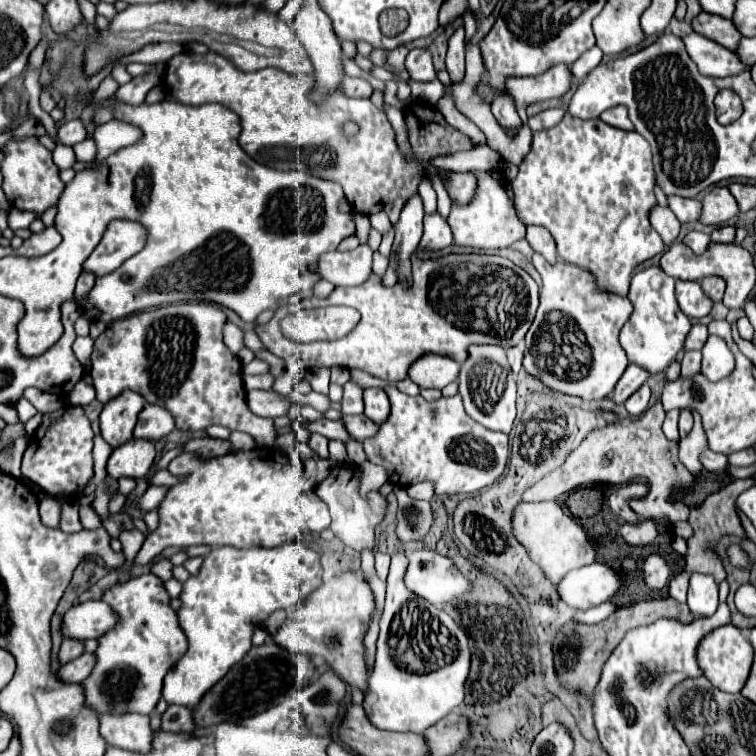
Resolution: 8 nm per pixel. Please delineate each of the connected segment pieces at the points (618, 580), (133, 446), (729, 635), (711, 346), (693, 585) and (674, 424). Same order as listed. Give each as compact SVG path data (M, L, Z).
M594 562L572 570L556 584L560 600L578 610L588 610L602 602L608 602L624 586L624 574L614 572L606 564Z
M130 440L118 446L108 458L108 474L112 478L144 478L156 458L154 444L150 440Z
M720 626L718 630L712 630L702 638L702 644L698 644L698 666L702 666L702 674L712 682L714 688L722 692L740 692L746 684L746 678L750 674L754 650L750 642L744 638L744 634L732 626Z
M710 336L702 348L702 374L708 380L722 380L734 370L734 354L718 336Z
M694 574L690 578L688 608L694 616L710 616L718 608L718 584L706 574Z
M680 410L666 412L666 420L664 420L662 430L664 430L666 438L670 438L670 440L680 440L680 436L678 436L678 412Z

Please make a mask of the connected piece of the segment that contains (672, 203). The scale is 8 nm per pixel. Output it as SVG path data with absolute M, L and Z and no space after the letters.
M666 196L668 198L668 208L676 214L680 222L694 222L700 216L700 202L698 200L688 200L688 198L678 198L678 196Z

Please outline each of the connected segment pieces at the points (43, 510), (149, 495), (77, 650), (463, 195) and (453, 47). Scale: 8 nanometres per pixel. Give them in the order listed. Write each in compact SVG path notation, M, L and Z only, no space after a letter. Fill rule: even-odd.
M44 498L40 500L40 518L46 526L50 528L58 528L58 520L60 520L60 504L52 498Z
M150 486L150 488L142 494L142 498L138 500L138 510L140 510L140 512L150 512L150 510L154 510L154 506L158 506L158 504L162 502L164 494L166 494L166 488Z
M66 638L66 640L62 642L60 650L58 650L58 662L60 662L60 664L66 664L66 662L82 656L82 652L84 652L84 648L82 648L82 642L80 642L80 640L68 640L68 638Z
M450 172L450 186L448 186L450 198L454 198L458 204L468 204L474 196L474 190L476 190L476 176L472 172L468 174Z
M465 29L460 30L450 40L450 50L446 56L446 70L452 82L462 82L465 76Z

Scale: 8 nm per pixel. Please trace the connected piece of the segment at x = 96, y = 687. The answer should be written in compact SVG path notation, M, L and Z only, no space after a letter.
M142 574L124 584L110 586L100 600L116 612L118 622L98 638L94 670L82 682L86 706L90 706L96 716L128 712L150 714L160 700L166 672L188 648L178 618L170 608L170 596L158 576Z

